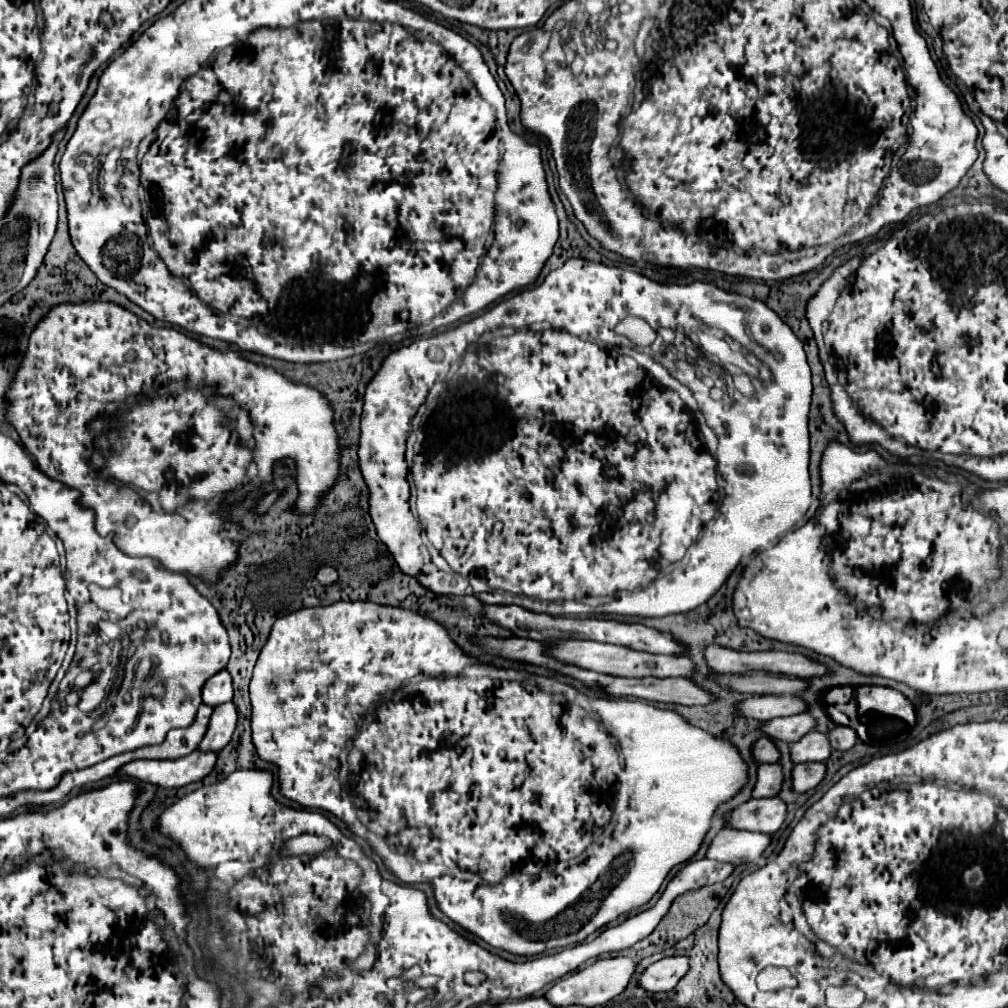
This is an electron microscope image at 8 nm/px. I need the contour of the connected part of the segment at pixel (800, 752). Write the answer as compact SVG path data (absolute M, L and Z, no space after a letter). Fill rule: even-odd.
M818 731L806 733L800 741L790 745L792 763L808 763L808 761L826 761L832 753L828 737Z

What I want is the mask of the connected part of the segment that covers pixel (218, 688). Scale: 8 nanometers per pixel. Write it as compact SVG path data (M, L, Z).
M226 669L218 671L216 675L212 675L204 687L202 687L202 701L210 707L216 707L220 703L232 701L232 677Z

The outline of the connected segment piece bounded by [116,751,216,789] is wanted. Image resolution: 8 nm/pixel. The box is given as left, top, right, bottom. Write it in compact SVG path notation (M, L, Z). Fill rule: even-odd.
M196 751L196 755L188 755L188 759L130 761L124 767L120 767L116 775L152 783L162 789L176 789L204 779L212 771L212 763L216 763L216 753Z

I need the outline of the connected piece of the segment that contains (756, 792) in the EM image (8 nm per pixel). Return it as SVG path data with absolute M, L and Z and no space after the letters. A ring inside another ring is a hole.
M758 765L756 785L752 789L752 797L774 797L782 785L782 767L772 765Z

